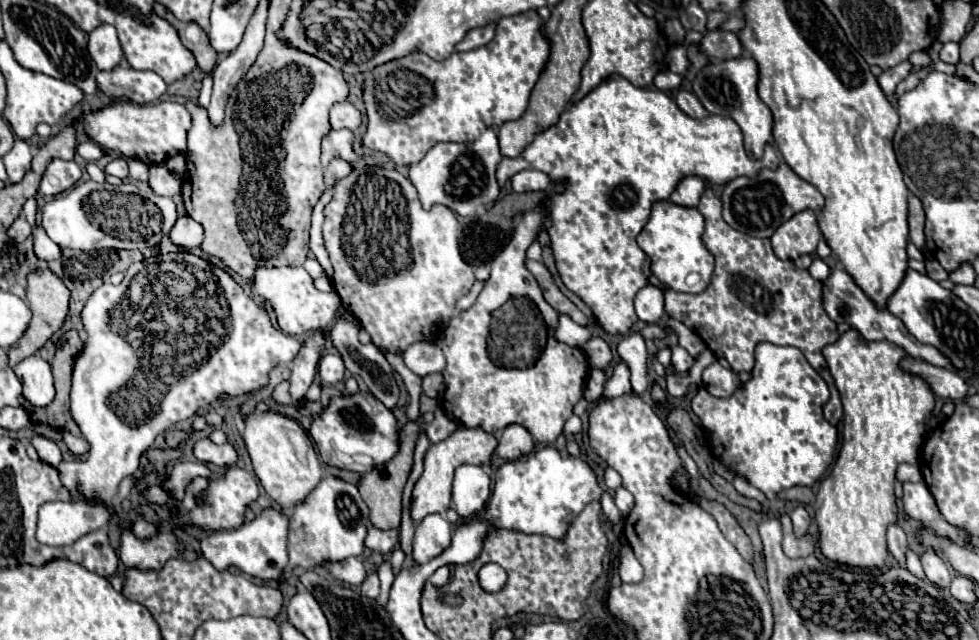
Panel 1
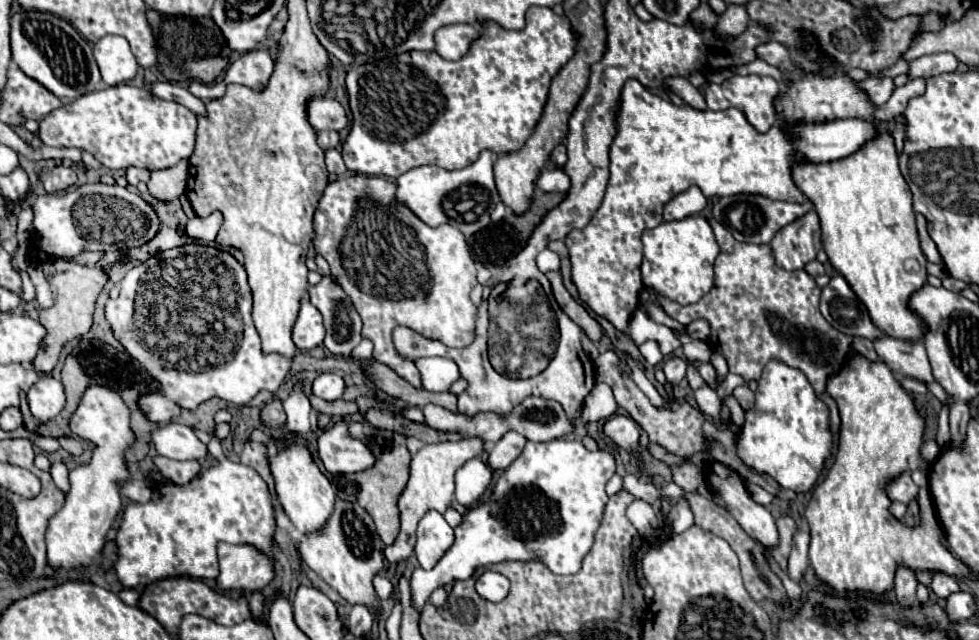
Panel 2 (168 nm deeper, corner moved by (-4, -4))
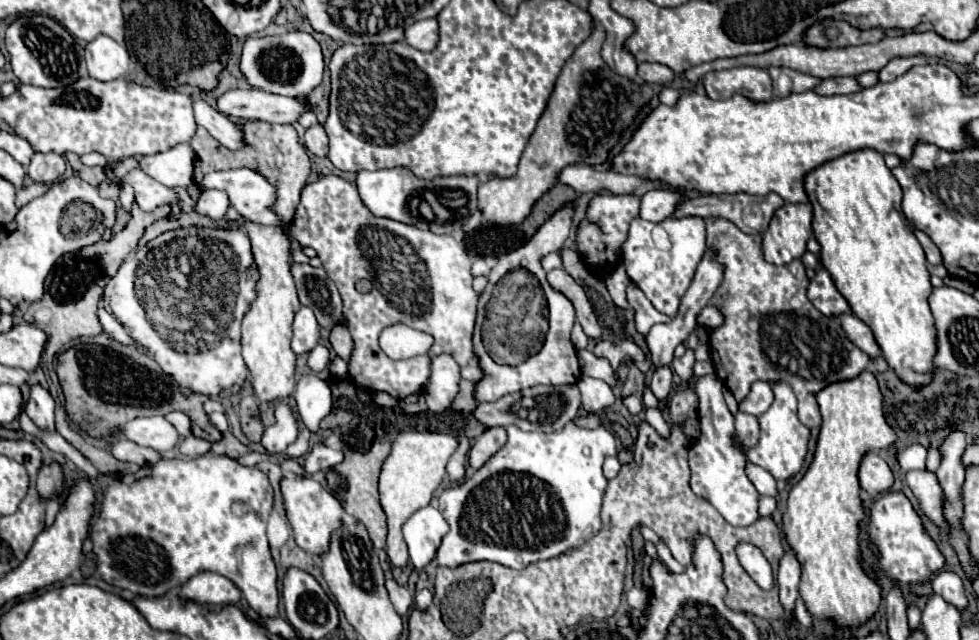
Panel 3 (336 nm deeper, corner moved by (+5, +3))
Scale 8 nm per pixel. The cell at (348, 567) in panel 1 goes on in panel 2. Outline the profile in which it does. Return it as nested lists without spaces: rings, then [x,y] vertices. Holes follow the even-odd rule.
[[[375,576],[375,592],[379,594],[381,600],[389,600],[389,598],[393,598],[395,588],[393,588],[393,584],[391,584],[387,578]]]

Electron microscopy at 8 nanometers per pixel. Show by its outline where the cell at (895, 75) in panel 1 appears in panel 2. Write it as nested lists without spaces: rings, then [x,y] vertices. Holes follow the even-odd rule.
[[[867,78],[863,82],[857,82],[857,86],[869,96],[875,106],[883,106],[883,102],[887,102],[891,92],[895,90],[891,78]]]

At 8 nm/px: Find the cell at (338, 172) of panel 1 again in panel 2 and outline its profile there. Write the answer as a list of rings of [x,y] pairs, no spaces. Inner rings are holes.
[[[325,150],[325,164],[327,164],[327,170],[331,174],[337,174],[337,176],[343,176],[347,172],[347,168],[343,166],[343,158],[339,154],[339,150]]]

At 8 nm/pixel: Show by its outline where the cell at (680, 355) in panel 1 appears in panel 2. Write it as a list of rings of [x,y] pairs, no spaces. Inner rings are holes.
[[[669,358],[663,364],[663,372],[669,384],[679,384],[685,378],[685,370],[687,370],[687,362],[683,362],[681,358]]]

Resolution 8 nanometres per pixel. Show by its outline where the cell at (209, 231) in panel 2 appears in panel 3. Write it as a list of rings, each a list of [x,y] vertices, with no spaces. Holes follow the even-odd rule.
[[[206,189],[202,191],[200,199],[196,201],[196,211],[202,215],[202,217],[208,217],[208,219],[222,219],[226,209],[228,209],[230,201],[228,201],[228,195],[224,191],[218,191],[218,189]]]

